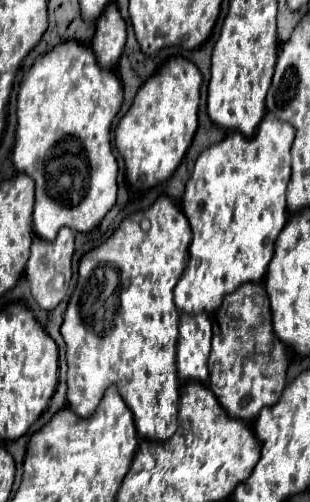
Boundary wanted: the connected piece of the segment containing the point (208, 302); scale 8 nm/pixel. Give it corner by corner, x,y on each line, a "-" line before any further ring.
266,114
256,136
246,138
240,132
230,132
220,144
206,148
194,166
190,180
186,182
186,194
182,198
182,210
192,226
192,244
188,266
174,288
174,300
180,312
200,314
214,312
222,298
234,292
244,282
260,282
268,270
268,264
274,256
274,242
288,220
286,212
286,184
292,172
292,142
294,128
286,122
280,122
274,114

